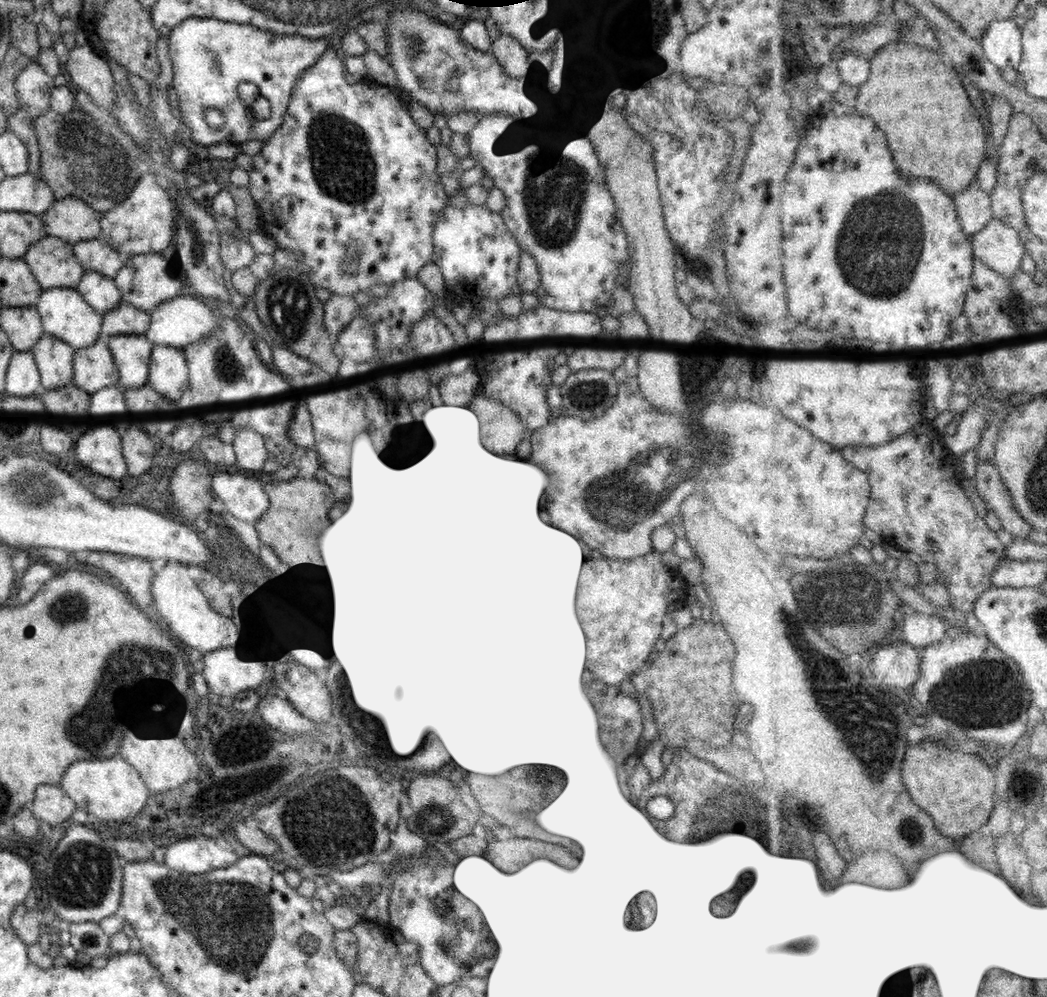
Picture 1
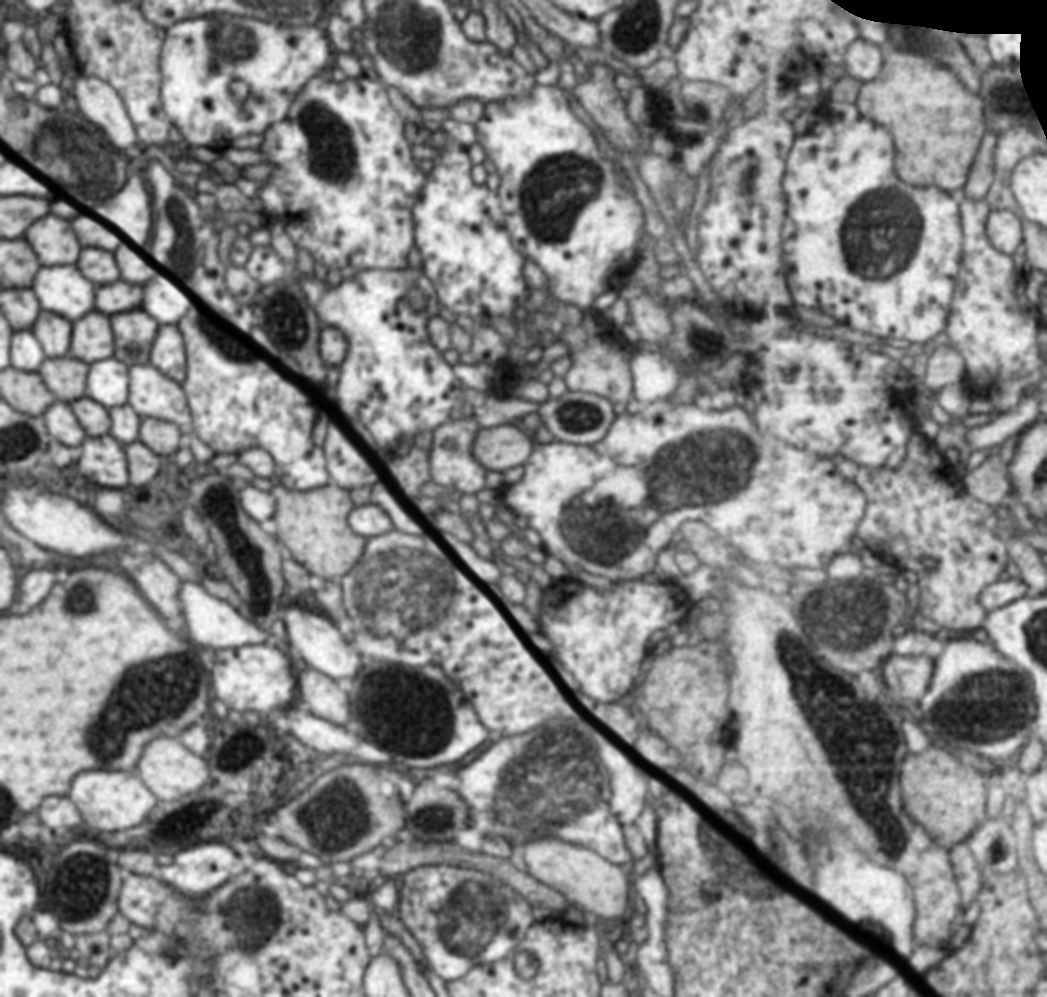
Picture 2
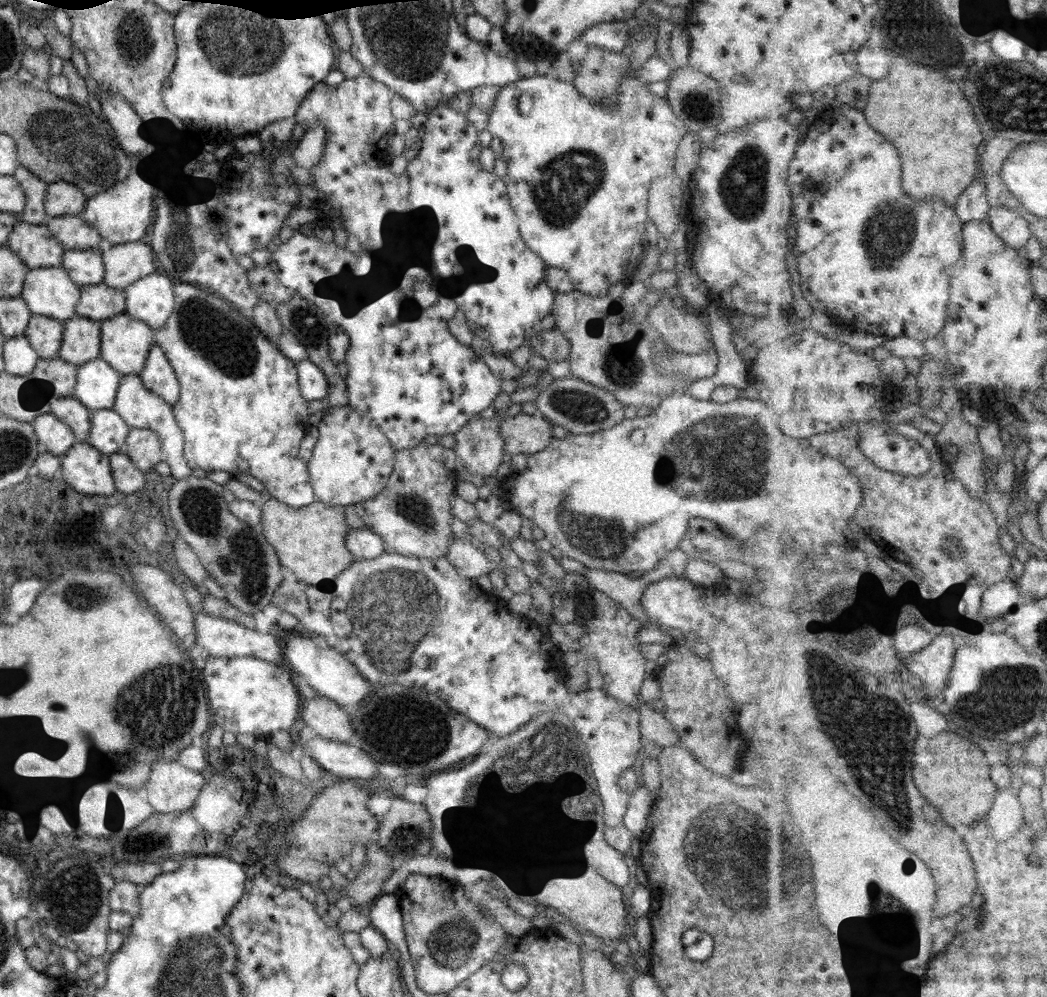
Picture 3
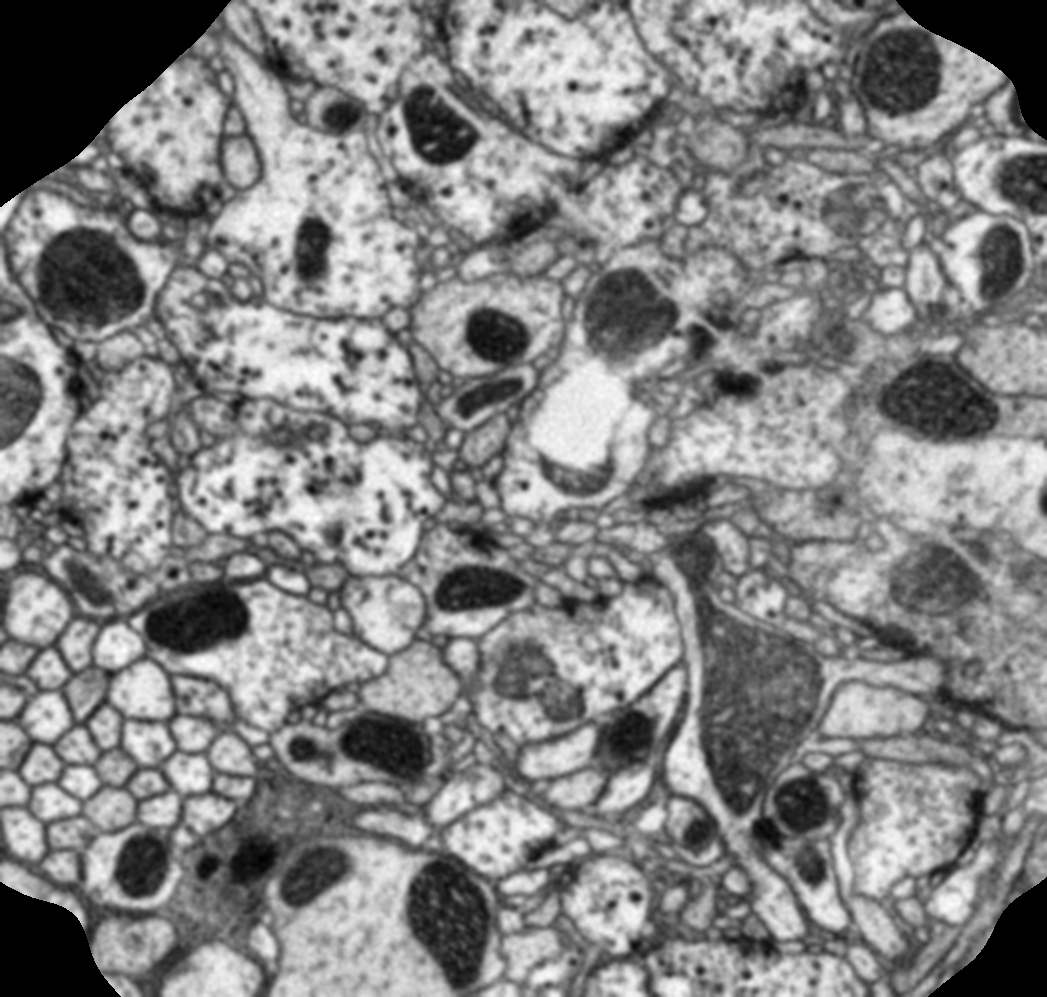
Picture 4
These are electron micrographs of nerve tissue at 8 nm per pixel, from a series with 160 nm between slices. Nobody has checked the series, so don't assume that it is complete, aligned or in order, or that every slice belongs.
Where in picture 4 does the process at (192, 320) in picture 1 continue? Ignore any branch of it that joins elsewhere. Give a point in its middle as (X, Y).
(118, 645)

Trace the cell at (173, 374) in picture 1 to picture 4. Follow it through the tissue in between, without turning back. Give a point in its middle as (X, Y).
(195, 697)

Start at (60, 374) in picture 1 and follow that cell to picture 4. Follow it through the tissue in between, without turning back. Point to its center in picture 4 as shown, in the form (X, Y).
(78, 748)

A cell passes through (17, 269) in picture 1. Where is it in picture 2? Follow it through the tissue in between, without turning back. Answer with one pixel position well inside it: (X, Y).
(15, 264)

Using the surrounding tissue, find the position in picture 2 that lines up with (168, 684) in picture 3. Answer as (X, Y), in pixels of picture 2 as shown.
(176, 676)

